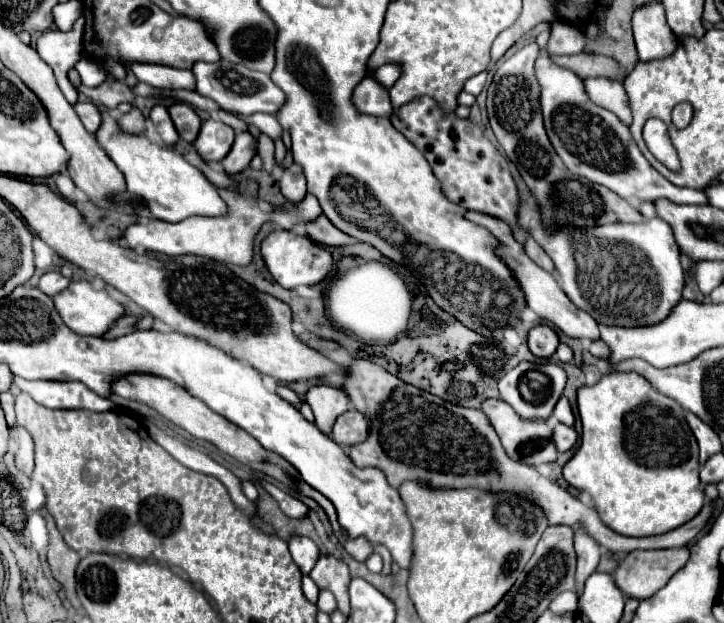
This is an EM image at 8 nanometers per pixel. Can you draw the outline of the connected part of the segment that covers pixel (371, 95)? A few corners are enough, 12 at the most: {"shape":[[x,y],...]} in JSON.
{"shape":[[371,76],[353,90],[361,114],[391,118],[389,92]]}

